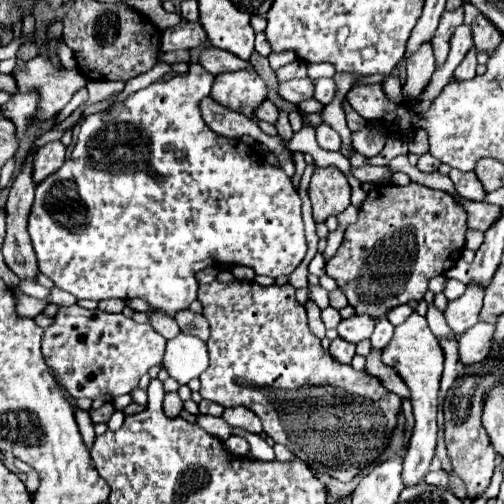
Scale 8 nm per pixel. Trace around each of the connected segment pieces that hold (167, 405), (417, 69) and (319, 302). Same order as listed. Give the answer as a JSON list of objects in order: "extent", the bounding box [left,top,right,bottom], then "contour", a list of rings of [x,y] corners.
[{"extent":[164,392,182,418],"contour":[[[168,392],[164,396],[164,412],[174,418],[180,414],[180,410],[182,410],[182,400],[180,400],[178,392]]]},{"extent":[402,44,434,98],"contour":[[[422,44],[422,48],[412,54],[412,58],[406,64],[406,82],[402,86],[402,92],[406,98],[416,98],[426,84],[430,82],[430,76],[434,72],[434,54],[430,44]]]},{"extent":[310,286,329,310],"contour":[[[312,286],[312,292],[310,292],[310,296],[314,298],[316,305],[321,310],[329,306],[329,293],[321,286]]]}]

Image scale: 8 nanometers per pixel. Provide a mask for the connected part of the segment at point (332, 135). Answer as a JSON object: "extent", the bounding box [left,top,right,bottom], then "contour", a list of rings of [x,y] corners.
{"extent":[316,126,342,151],"contour":[[[318,126],[316,128],[316,142],[325,150],[339,151],[342,146],[342,138],[336,130],[330,126]]]}

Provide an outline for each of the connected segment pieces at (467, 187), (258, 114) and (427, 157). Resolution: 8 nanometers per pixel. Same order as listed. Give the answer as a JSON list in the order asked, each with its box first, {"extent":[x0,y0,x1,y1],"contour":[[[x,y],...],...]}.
[{"extent":[450,170,484,200],"contour":[[[450,170],[450,180],[454,182],[454,188],[460,196],[468,200],[484,200],[484,186],[480,180],[474,176],[474,172],[460,172],[460,170]]]},{"extent":[254,100,278,124],"contour":[[[264,100],[256,110],[254,110],[254,118],[256,120],[264,120],[268,124],[276,124],[278,120],[278,108],[270,102],[270,100]]]},{"extent":[416,154,440,172],"contour":[[[422,154],[422,156],[418,158],[416,168],[418,168],[420,172],[436,172],[438,164],[440,164],[440,160],[436,160],[432,154]]]}]

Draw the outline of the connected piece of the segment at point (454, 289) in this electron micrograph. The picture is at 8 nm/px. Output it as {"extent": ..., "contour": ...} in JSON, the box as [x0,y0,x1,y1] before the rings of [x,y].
{"extent":[444,278,466,300],"contour":[[[446,278],[446,282],[444,282],[444,294],[446,294],[446,298],[448,300],[456,300],[456,298],[460,298],[462,294],[464,294],[464,290],[466,290],[466,284],[460,284],[460,280],[452,280],[452,278]]]}

